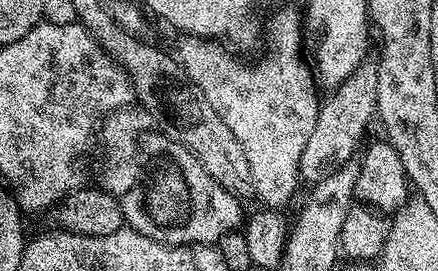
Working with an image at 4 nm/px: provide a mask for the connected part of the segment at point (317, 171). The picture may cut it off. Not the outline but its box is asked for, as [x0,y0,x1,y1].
[300,60,377,182]

